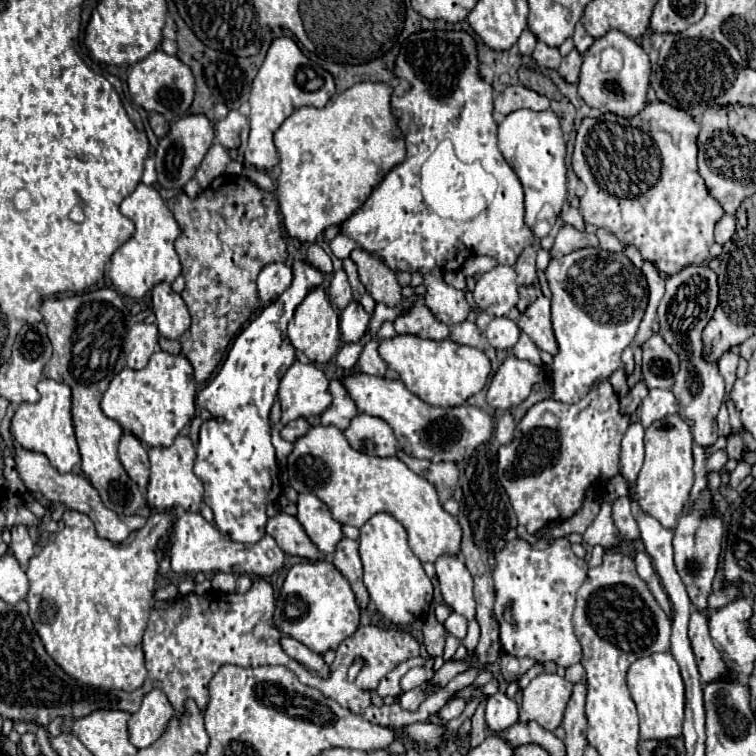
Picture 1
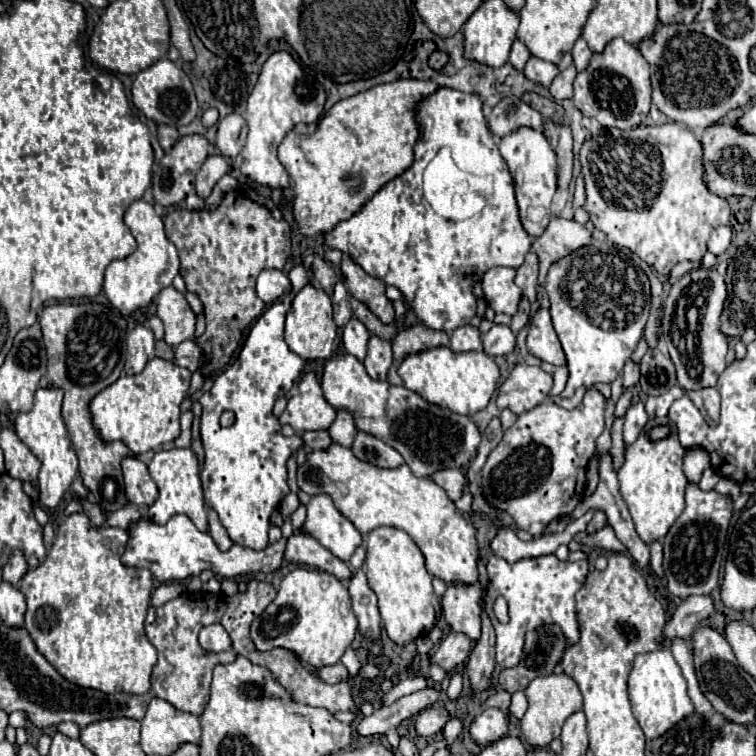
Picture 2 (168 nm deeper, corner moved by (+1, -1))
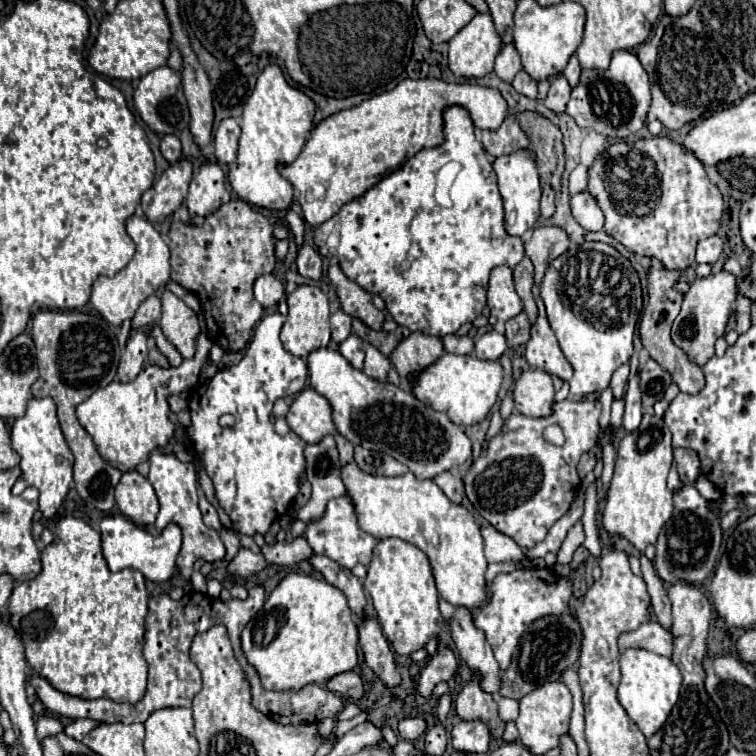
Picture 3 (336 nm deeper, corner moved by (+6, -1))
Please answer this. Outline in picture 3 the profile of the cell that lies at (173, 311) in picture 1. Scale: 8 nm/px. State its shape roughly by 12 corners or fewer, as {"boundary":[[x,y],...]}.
{"boundary":[[169,290],[159,326],[183,358],[195,354],[197,314]]}

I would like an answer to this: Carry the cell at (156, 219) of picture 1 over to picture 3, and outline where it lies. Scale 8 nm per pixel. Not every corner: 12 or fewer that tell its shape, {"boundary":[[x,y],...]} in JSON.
{"boundary":[[145,216],[125,222],[137,244],[91,304],[121,326],[171,274],[169,246]]}

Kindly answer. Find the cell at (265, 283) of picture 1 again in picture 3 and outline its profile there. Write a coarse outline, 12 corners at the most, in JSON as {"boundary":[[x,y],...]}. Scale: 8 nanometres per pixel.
{"boundary":[[275,274],[255,280],[255,300],[265,308],[285,296],[285,284]]}

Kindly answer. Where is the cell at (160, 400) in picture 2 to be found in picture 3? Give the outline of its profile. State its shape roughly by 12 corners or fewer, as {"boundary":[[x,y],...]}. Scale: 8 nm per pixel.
{"boundary":[[211,340],[177,368],[145,366],[77,406],[121,472],[173,436],[169,396],[197,384]]}

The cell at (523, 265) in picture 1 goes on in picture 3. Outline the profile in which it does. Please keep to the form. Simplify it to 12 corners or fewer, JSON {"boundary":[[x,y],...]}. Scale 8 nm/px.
{"boundary":[[527,256],[513,268],[515,290],[535,322],[537,306],[531,294],[533,264]]}

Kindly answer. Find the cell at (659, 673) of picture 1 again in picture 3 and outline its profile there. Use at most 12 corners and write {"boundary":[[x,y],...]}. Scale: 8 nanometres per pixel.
{"boundary":[[621,654],[617,698],[651,738],[679,700],[671,658]]}

